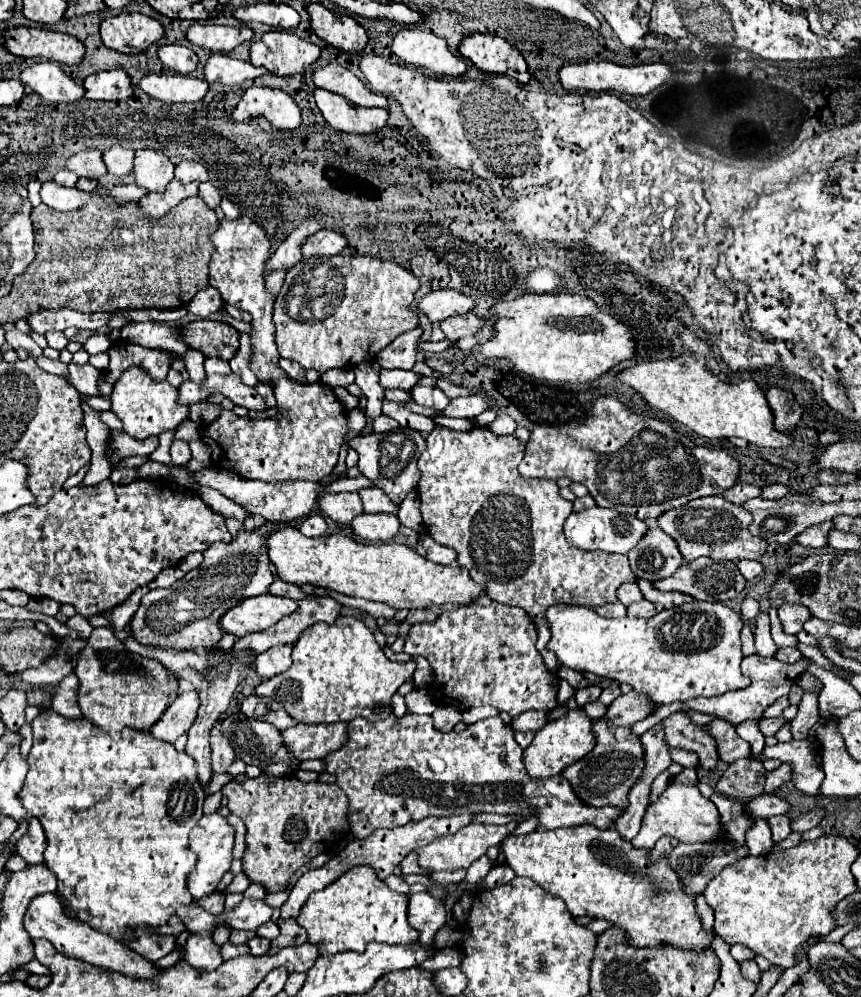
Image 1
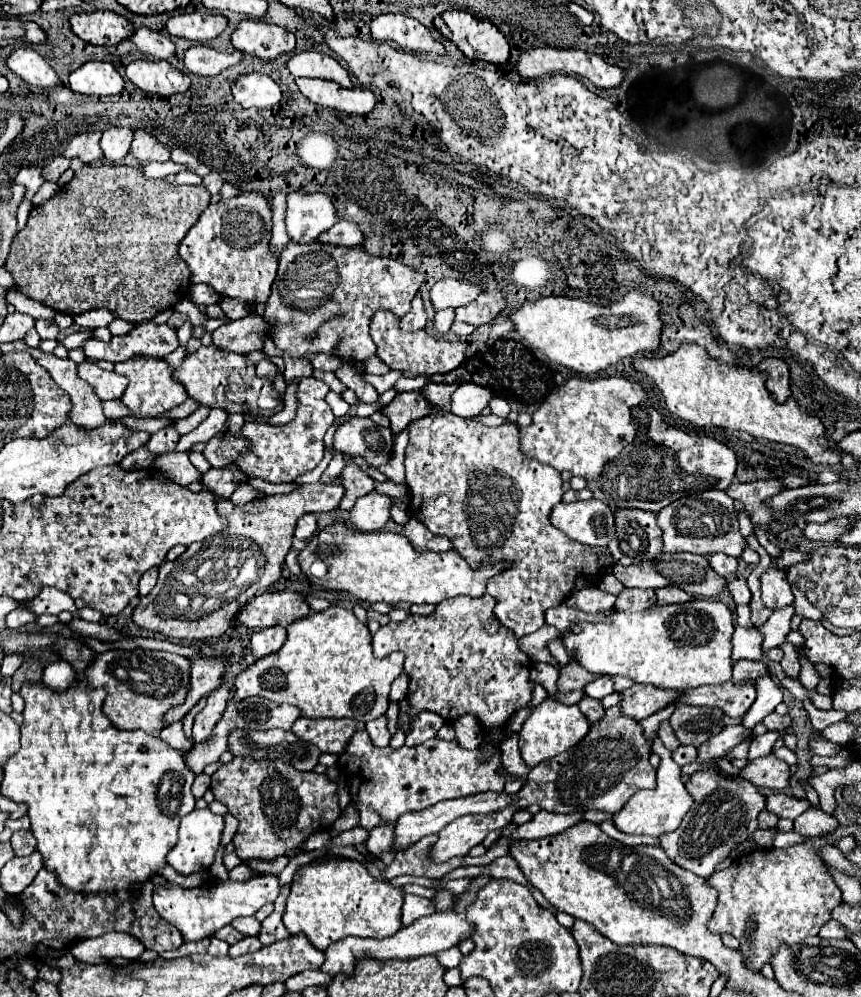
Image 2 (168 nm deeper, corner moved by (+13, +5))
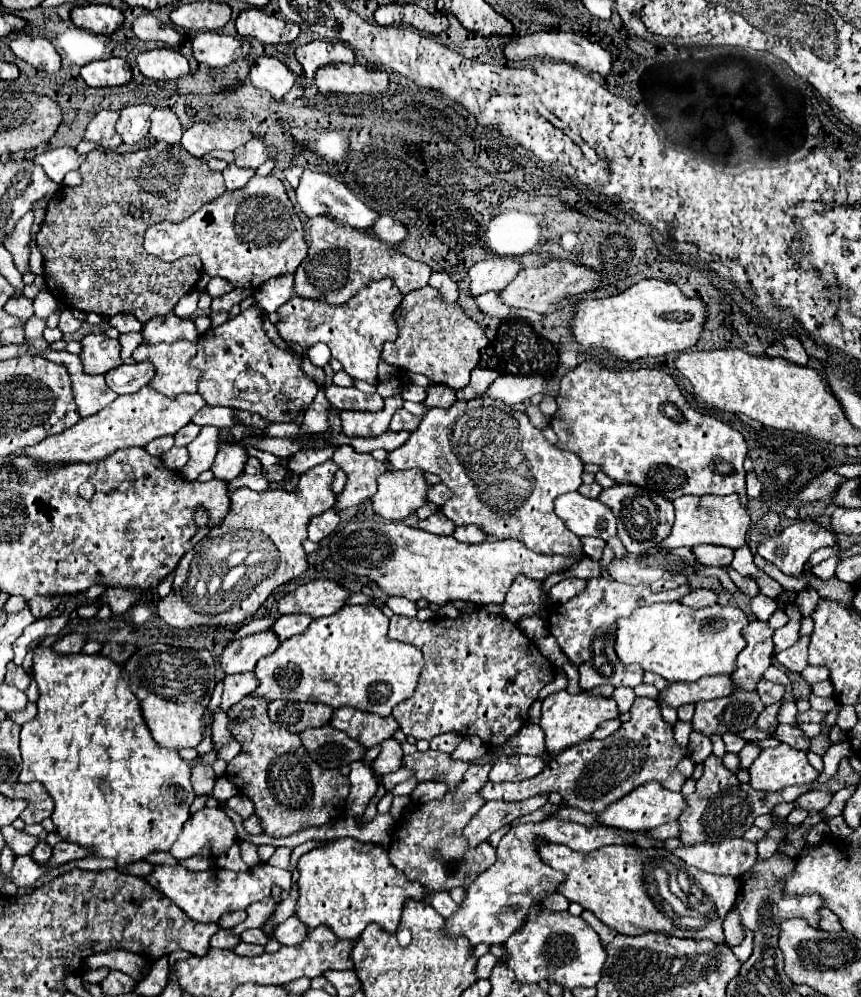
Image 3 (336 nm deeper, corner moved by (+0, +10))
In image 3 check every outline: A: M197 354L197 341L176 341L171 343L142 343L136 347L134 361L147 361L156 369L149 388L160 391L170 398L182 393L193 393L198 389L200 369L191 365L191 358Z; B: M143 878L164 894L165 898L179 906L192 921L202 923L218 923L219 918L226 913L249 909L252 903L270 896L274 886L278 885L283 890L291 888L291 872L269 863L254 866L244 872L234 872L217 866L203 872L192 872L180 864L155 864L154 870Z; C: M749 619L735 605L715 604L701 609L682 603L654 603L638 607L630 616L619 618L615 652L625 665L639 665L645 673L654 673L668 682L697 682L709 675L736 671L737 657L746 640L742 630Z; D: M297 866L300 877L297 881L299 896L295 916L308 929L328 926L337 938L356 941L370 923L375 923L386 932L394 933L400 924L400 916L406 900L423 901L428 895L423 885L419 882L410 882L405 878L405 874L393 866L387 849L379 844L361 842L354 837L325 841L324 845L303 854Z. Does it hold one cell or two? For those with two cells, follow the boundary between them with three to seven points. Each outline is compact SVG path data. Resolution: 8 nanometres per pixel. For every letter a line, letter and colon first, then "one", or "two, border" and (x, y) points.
A: one
B: one
C: one
D: one

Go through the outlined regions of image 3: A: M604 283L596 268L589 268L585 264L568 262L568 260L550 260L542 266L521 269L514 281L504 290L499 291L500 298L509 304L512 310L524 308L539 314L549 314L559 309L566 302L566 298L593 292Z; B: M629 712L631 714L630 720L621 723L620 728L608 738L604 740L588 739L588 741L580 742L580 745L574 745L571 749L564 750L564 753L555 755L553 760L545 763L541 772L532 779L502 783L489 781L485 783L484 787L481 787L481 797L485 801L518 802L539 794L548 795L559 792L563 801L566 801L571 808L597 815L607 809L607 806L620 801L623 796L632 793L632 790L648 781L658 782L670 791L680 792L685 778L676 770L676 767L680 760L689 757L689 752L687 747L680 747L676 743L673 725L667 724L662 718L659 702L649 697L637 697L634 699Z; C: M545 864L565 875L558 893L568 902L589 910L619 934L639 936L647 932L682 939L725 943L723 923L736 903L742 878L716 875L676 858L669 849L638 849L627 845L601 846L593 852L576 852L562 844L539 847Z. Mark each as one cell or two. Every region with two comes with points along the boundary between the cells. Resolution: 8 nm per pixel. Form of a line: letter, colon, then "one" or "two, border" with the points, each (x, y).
A: one
B: one
C: one

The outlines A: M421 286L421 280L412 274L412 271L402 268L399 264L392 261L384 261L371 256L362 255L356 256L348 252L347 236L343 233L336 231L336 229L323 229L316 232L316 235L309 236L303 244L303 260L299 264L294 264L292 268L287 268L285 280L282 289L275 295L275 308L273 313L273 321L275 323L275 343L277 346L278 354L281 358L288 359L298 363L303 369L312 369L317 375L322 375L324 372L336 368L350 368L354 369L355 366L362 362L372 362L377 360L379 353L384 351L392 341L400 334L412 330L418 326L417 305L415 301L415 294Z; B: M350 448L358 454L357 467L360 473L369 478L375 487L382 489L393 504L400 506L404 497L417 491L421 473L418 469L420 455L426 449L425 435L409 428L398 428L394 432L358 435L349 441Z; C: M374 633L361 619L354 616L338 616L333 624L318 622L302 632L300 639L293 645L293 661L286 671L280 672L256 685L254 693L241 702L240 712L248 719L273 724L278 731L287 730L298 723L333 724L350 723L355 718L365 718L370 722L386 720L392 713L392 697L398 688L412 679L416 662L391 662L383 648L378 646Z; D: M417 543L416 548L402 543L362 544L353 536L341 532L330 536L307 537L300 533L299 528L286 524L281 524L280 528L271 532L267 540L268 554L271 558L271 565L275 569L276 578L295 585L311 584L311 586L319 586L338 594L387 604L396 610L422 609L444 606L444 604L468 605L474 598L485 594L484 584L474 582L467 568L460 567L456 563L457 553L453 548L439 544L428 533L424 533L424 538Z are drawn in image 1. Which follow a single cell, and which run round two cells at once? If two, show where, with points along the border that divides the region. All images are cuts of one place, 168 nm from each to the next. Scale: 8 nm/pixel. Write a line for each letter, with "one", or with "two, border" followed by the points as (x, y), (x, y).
A: two, border (347, 252), (327, 256), (306, 257), (303, 259)
B: one
C: two, border (254, 693), (269, 696), (298, 722)
D: two, border (415, 548), (421, 555), (435, 563), (445, 565), (455, 562)

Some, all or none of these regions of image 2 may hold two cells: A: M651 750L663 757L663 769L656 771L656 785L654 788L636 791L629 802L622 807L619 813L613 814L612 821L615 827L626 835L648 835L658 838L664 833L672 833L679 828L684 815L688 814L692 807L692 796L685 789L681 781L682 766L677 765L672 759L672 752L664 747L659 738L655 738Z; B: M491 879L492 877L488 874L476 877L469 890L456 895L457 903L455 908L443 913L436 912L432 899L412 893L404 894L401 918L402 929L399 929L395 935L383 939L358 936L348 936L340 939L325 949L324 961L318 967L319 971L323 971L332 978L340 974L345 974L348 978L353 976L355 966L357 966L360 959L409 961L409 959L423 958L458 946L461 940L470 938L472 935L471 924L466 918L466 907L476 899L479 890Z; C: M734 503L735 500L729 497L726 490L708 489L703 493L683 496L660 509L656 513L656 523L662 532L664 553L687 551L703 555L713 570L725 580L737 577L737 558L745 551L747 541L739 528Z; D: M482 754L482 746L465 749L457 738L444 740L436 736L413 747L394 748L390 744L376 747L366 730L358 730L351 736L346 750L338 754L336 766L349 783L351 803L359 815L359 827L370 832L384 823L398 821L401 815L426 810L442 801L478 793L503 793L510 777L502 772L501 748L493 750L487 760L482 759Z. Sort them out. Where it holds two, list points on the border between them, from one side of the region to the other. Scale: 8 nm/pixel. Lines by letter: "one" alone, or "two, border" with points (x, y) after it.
A: one
B: two, border (436, 912), (416, 918), (409, 925), (402, 927)
C: two, border (705, 555), (720, 551), (736, 558)
D: one

